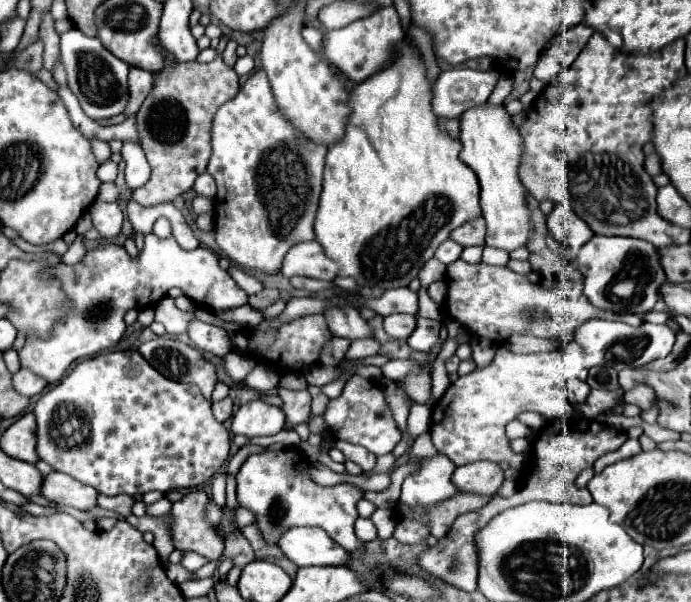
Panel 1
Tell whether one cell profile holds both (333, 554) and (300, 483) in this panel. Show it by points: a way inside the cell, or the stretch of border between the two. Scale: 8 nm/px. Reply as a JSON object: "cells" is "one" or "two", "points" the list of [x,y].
{"cells":"two","points":[[277,545],[282,534],[285,534],[286,530],[290,528],[320,527],[328,533],[328,536],[336,544],[349,551]]}

